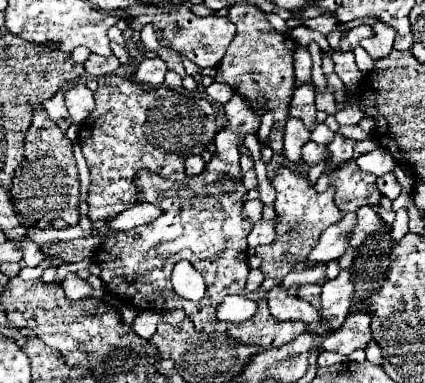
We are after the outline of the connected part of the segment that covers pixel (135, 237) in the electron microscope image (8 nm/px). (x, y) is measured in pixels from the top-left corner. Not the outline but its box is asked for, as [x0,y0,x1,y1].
[95,95,305,351]

